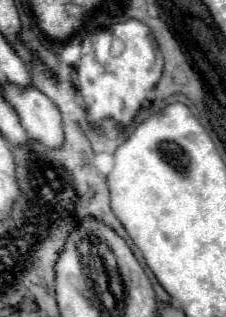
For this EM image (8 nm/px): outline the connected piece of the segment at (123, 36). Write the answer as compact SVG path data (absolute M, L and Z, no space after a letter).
M129 18L97 32L89 32L81 44L81 50L77 74L89 122L99 124L103 118L113 118L119 126L127 126L141 110L141 102L159 82L163 72L163 56L151 30L143 22Z

